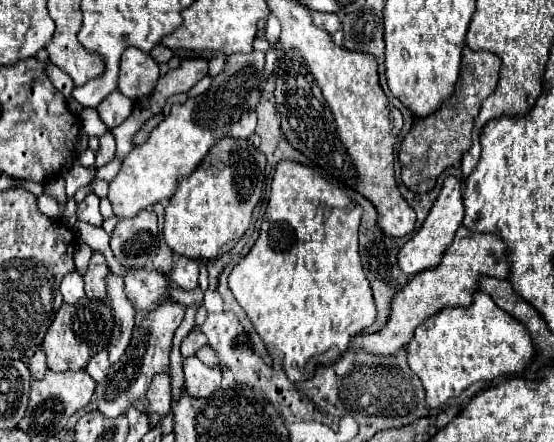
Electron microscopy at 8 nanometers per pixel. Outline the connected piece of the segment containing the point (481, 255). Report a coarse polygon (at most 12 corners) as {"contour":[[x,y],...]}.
{"contour":[[460,227],[436,267],[390,303],[352,349],[390,357],[446,307],[470,305],[478,275],[508,277],[504,243]]}

